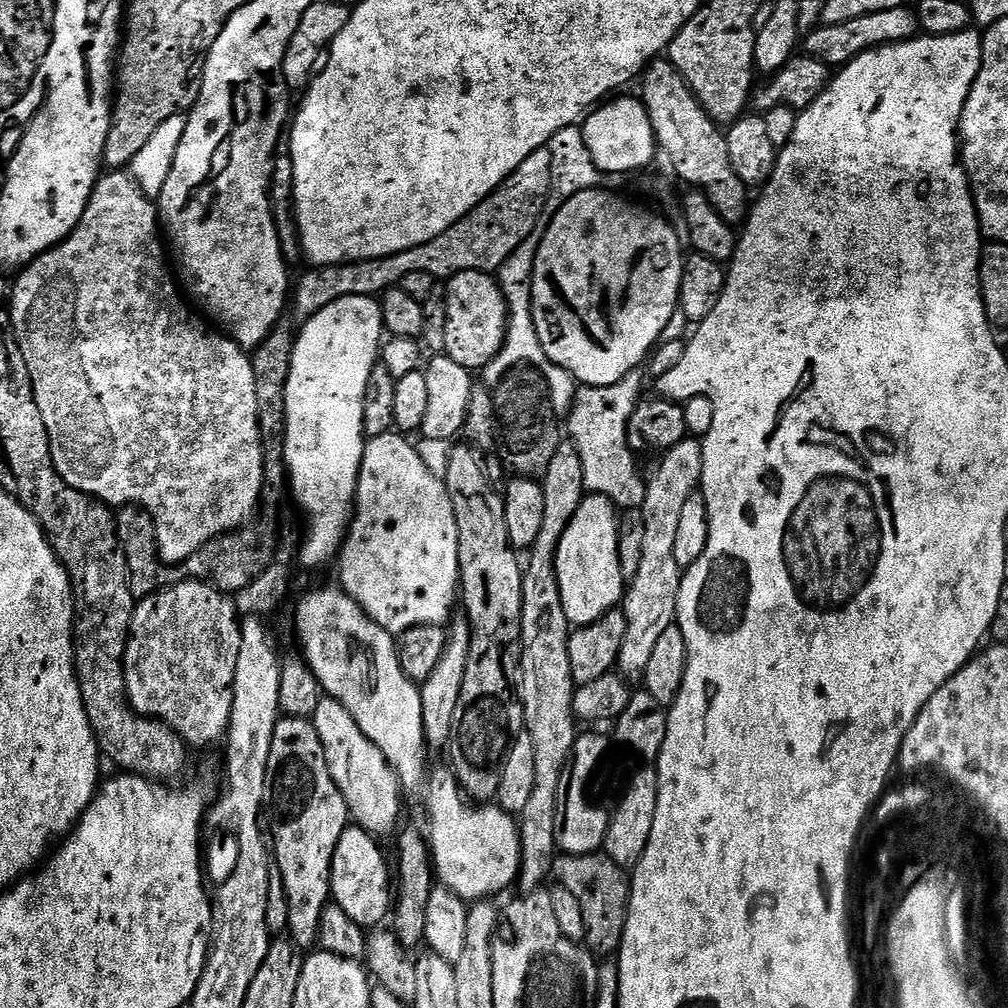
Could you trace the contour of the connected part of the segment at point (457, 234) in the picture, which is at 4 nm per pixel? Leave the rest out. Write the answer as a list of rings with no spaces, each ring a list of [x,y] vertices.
[[[542,147],[534,150],[534,154],[530,154],[530,158],[526,158],[526,162],[522,162],[516,172],[508,175],[504,183],[499,184],[477,208],[467,212],[458,223],[450,226],[450,230],[438,234],[438,238],[382,258],[351,260],[321,268],[309,267],[309,272],[294,284],[297,321],[309,320],[318,314],[318,310],[326,310],[330,302],[338,302],[338,298],[383,297],[385,292],[400,285],[406,274],[415,274],[417,270],[437,278],[451,278],[460,272],[495,273],[504,265],[506,258],[510,258],[510,254],[514,254],[514,250],[526,242],[534,226],[541,223],[551,193],[552,159],[547,147]]]

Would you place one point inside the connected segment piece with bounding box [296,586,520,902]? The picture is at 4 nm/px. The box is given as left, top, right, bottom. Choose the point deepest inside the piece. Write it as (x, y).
(475, 850)

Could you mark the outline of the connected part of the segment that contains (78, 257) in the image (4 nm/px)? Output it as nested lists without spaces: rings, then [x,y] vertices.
[[[109,171],[96,181],[96,189],[92,191],[90,202],[76,229],[62,243],[49,252],[43,252],[17,275],[21,276],[17,278],[16,289],[12,292],[10,311],[16,345],[22,350],[22,358],[26,358],[26,370],[30,374],[36,405],[38,410],[42,410],[42,422],[46,422],[50,454],[58,474],[72,488],[77,488],[79,492],[109,506],[138,504],[145,508],[152,523],[156,525],[159,559],[165,565],[176,566],[181,560],[190,558],[215,536],[236,531],[253,515],[251,512],[258,508],[260,492],[265,485],[264,446],[260,442],[258,394],[254,386],[254,370],[249,353],[231,336],[217,330],[211,323],[203,324],[184,305],[185,297],[173,273],[172,276],[168,273],[164,248],[166,252],[162,224],[158,219],[158,208],[153,197],[147,196],[127,171]]]

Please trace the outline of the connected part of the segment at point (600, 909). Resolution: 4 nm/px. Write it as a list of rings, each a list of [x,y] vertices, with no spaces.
[[[598,851],[577,856],[557,855],[554,876],[560,879],[557,880],[559,887],[574,894],[574,899],[582,909],[582,919],[586,921],[583,943],[588,951],[597,958],[615,957],[619,953],[620,943],[624,941],[628,900],[632,897],[629,873],[619,868],[603,851]]]

